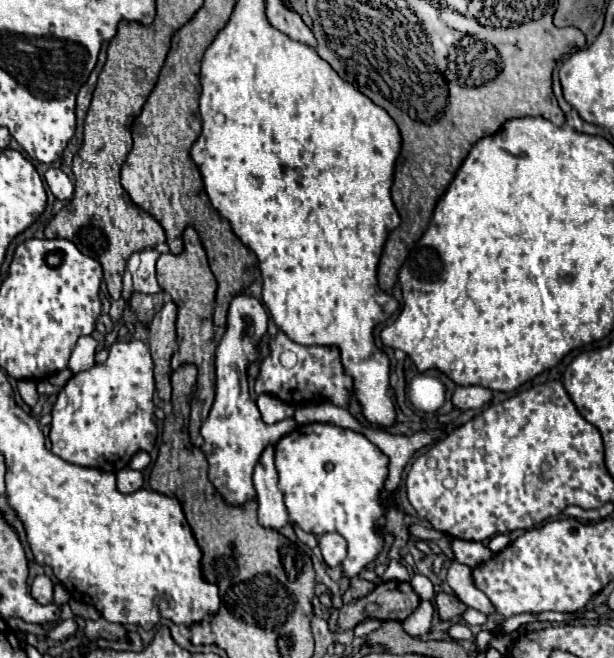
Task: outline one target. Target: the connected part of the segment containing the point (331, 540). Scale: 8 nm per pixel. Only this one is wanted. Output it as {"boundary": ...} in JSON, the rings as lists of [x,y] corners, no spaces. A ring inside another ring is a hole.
{"boundary":[[[332,532],[328,536],[320,536],[318,546],[320,546],[324,562],[328,566],[340,566],[340,562],[346,556],[346,544],[344,544],[344,538],[340,534]]]}

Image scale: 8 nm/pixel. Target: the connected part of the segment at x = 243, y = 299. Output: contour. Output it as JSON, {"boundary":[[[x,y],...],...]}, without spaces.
{"boundary":[[[238,294],[230,304],[226,332],[216,348],[216,400],[210,410],[210,416],[202,424],[202,452],[206,454],[210,464],[208,478],[224,496],[224,500],[236,506],[256,496],[252,472],[262,450],[296,428],[294,418],[280,420],[280,424],[264,424],[256,402],[250,398],[248,368],[250,364],[260,364],[260,344],[266,336],[266,330],[268,314],[262,302],[254,296]]]}

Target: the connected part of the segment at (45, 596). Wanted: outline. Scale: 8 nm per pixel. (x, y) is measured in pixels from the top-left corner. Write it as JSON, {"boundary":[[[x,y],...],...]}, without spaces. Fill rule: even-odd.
{"boundary":[[[42,574],[42,576],[36,576],[32,586],[30,586],[30,594],[32,598],[38,602],[38,604],[52,604],[54,602],[54,586],[52,586],[52,580]]]}

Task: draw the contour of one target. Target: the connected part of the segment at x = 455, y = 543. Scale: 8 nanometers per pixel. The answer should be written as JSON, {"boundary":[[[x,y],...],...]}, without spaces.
{"boundary":[[[450,538],[450,548],[454,554],[454,560],[458,564],[466,564],[470,568],[482,564],[492,556],[492,552],[482,542],[466,542],[460,538]]]}

